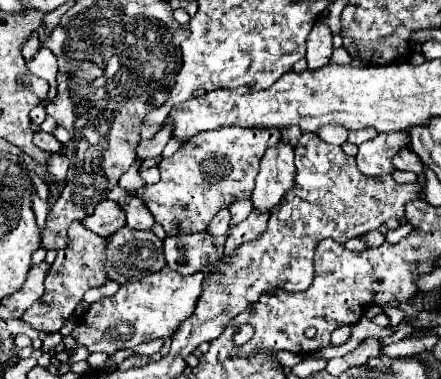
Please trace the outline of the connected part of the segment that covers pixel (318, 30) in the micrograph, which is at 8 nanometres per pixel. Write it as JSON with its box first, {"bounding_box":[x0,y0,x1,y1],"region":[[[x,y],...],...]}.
{"bounding_box":[307,21,333,69],"region":[[[317,21],[307,37],[307,69],[319,69],[329,63],[333,55],[333,35],[323,21]]]}

